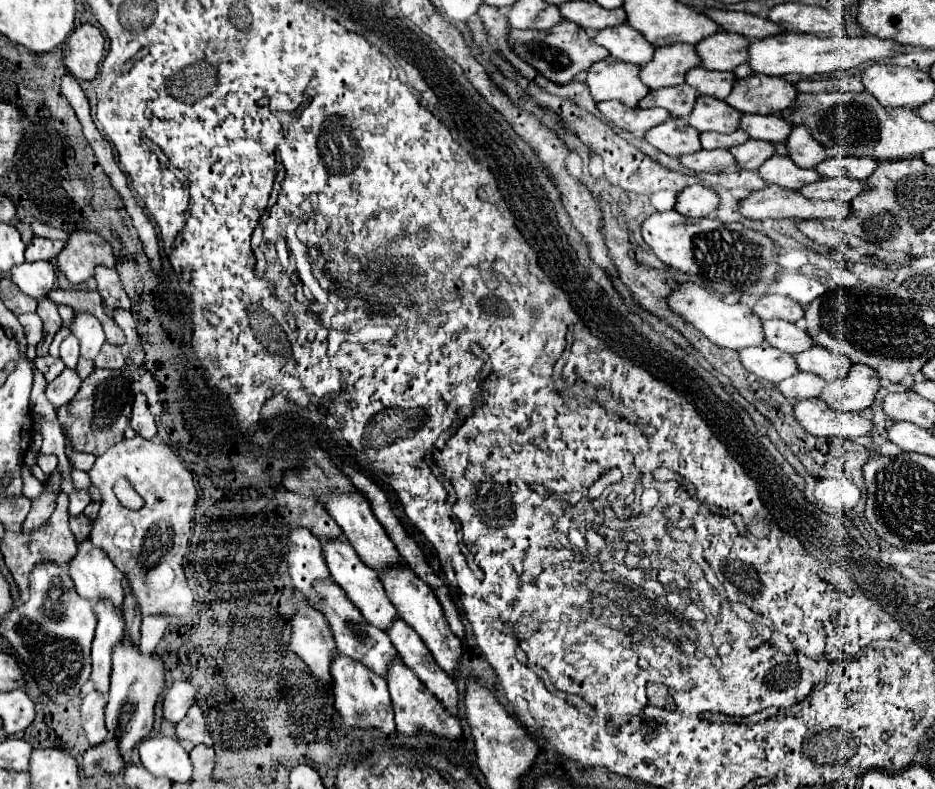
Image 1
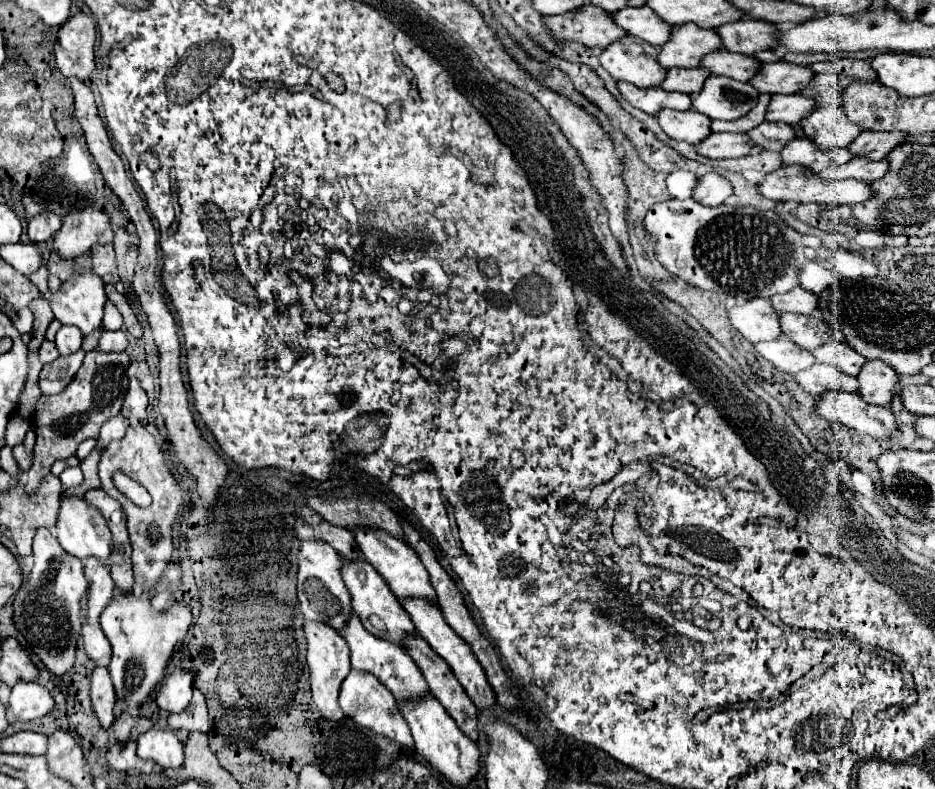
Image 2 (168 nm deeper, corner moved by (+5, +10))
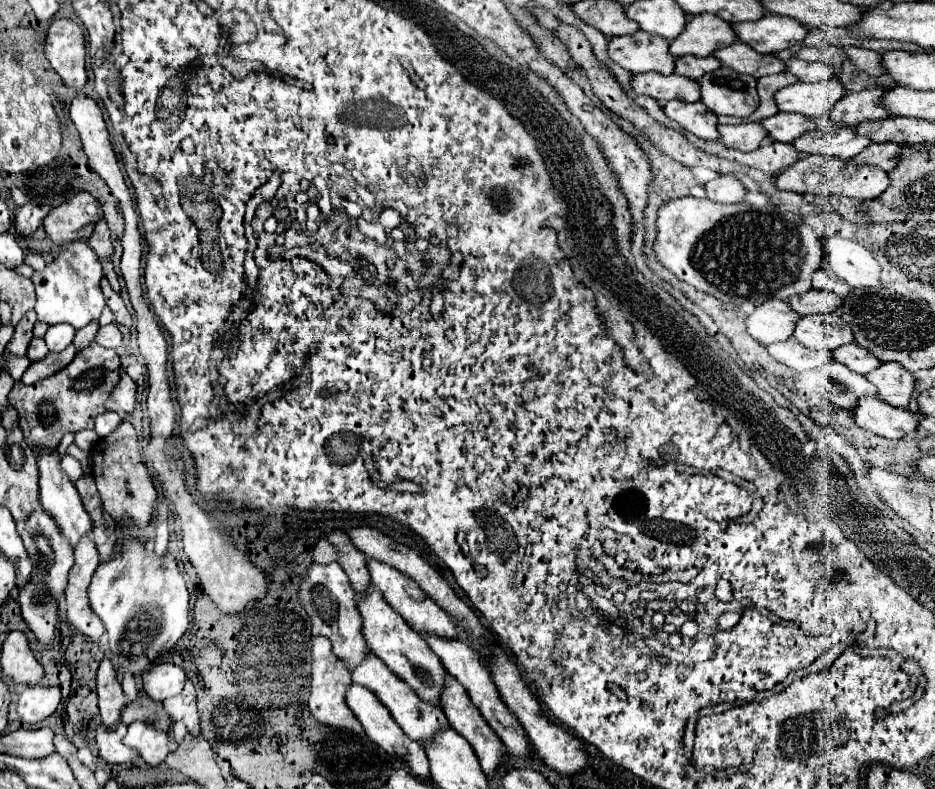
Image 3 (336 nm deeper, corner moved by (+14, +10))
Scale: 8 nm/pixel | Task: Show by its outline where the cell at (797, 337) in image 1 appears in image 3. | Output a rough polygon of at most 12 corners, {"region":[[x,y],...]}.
{"region":[[838,312],[800,318],[794,338],[834,350],[854,342]]}

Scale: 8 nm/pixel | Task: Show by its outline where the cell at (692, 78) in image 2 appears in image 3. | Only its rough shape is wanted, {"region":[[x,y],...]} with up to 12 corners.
{"region":[[680,56],[676,74],[700,80],[720,68],[714,56]]}

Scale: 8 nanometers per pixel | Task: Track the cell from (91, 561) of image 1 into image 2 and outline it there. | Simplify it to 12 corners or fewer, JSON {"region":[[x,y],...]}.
{"region":[[63,498],[55,532],[81,562],[111,556],[105,518],[85,500]]}

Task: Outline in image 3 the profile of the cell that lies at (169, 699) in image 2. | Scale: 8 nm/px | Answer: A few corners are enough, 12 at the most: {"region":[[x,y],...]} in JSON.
{"region":[[154,664],[142,674],[152,700],[178,696],[186,674],[180,666]]}

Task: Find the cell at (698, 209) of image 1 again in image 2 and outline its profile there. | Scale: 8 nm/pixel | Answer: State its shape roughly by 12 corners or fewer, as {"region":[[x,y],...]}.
{"region":[[717,172],[697,180],[691,198],[721,206],[731,196],[729,180]]}

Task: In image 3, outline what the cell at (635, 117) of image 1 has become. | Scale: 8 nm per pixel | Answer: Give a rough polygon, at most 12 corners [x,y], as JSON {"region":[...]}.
{"region":[[638,74],[636,94],[662,106],[668,100],[698,102],[700,84],[678,74]]}

